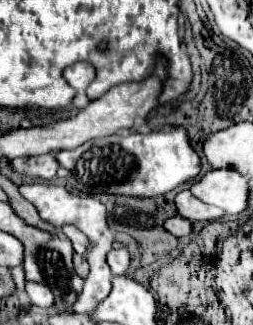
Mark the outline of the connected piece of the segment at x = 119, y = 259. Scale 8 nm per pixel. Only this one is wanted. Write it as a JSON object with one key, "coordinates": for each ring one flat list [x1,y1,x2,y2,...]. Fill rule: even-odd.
{"coordinates":[[112,249,108,255,108,263,110,263,110,270,114,275,124,275,130,269,130,253,128,249]]}

